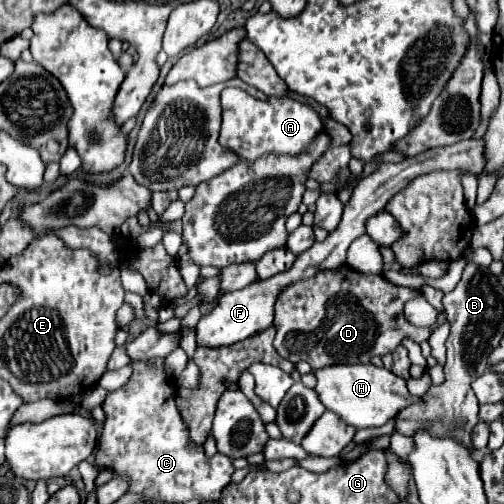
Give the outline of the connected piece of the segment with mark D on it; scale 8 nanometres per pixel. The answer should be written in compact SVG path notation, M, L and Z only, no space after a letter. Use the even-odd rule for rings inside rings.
M348 266L318 272L310 280L290 284L276 302L276 352L290 362L308 362L312 370L334 364L370 364L372 356L394 352L404 338L422 344L430 334L446 322L444 312L432 328L420 328L402 320L402 304L416 298L420 290L404 288L376 274L360 274ZM330 306L330 310L328 310Z

